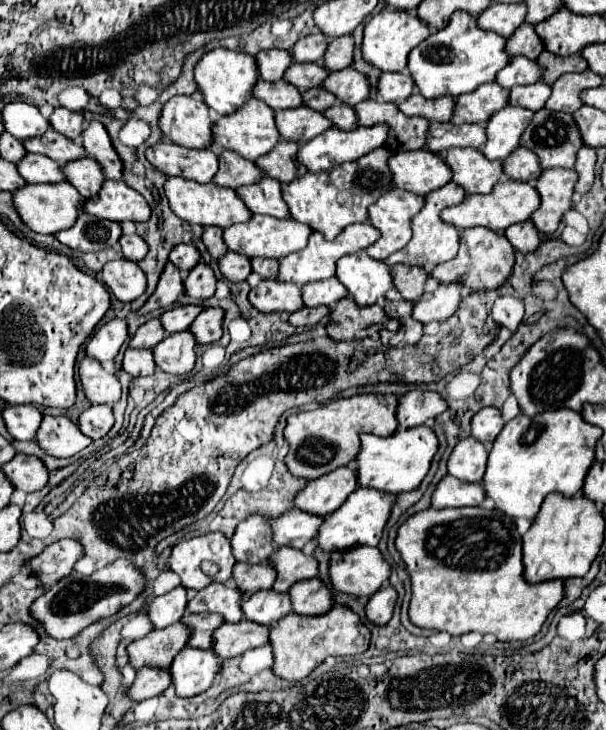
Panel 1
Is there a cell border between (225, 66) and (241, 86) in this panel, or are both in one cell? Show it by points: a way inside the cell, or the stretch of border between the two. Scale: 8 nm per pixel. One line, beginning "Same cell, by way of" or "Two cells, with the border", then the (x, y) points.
Same cell, by way of (233, 76)

